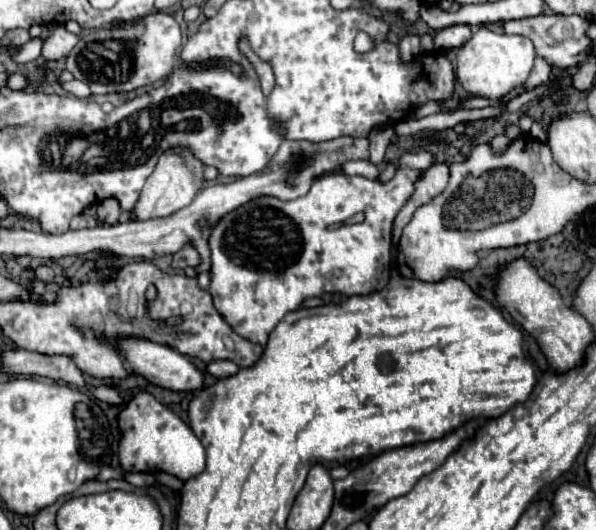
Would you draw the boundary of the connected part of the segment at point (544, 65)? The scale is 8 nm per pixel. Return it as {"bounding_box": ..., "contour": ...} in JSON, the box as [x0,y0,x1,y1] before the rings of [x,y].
{"bounding_box":[524,58,552,90],"contour":[[[536,58],[534,70],[530,72],[528,80],[524,82],[526,90],[530,90],[530,88],[534,88],[534,86],[538,86],[538,84],[542,84],[542,82],[546,82],[546,80],[550,78],[550,74],[552,74],[552,66],[550,66],[544,58]]]}

